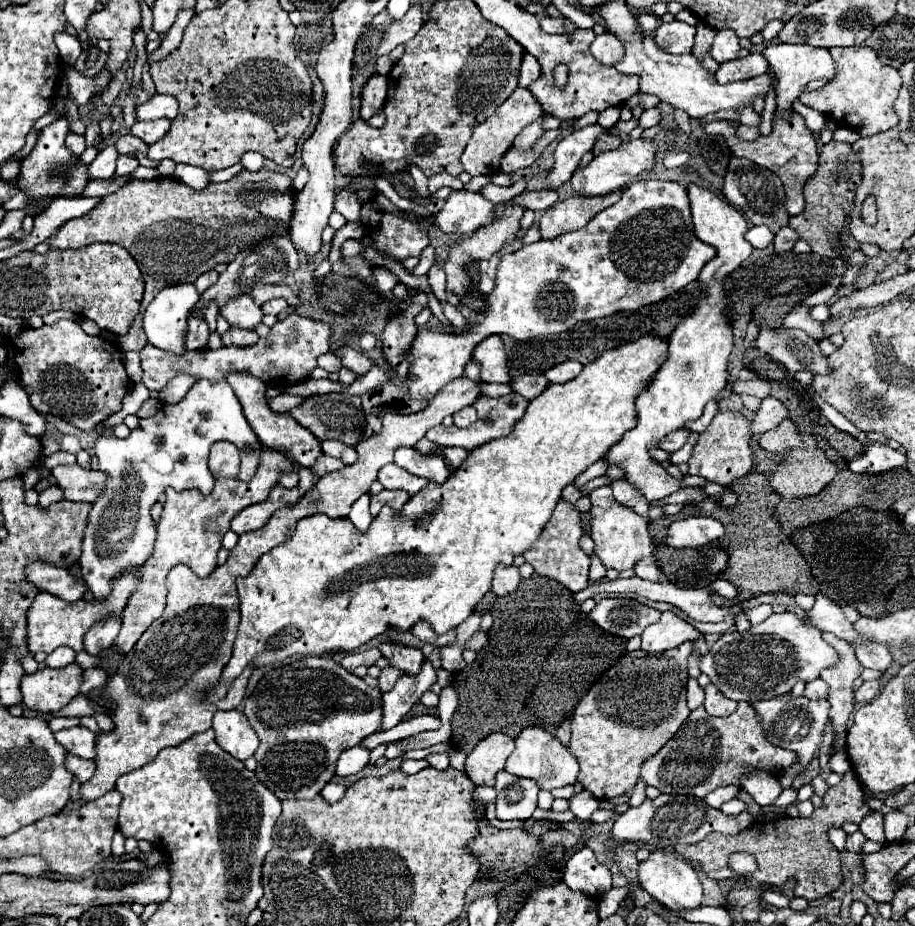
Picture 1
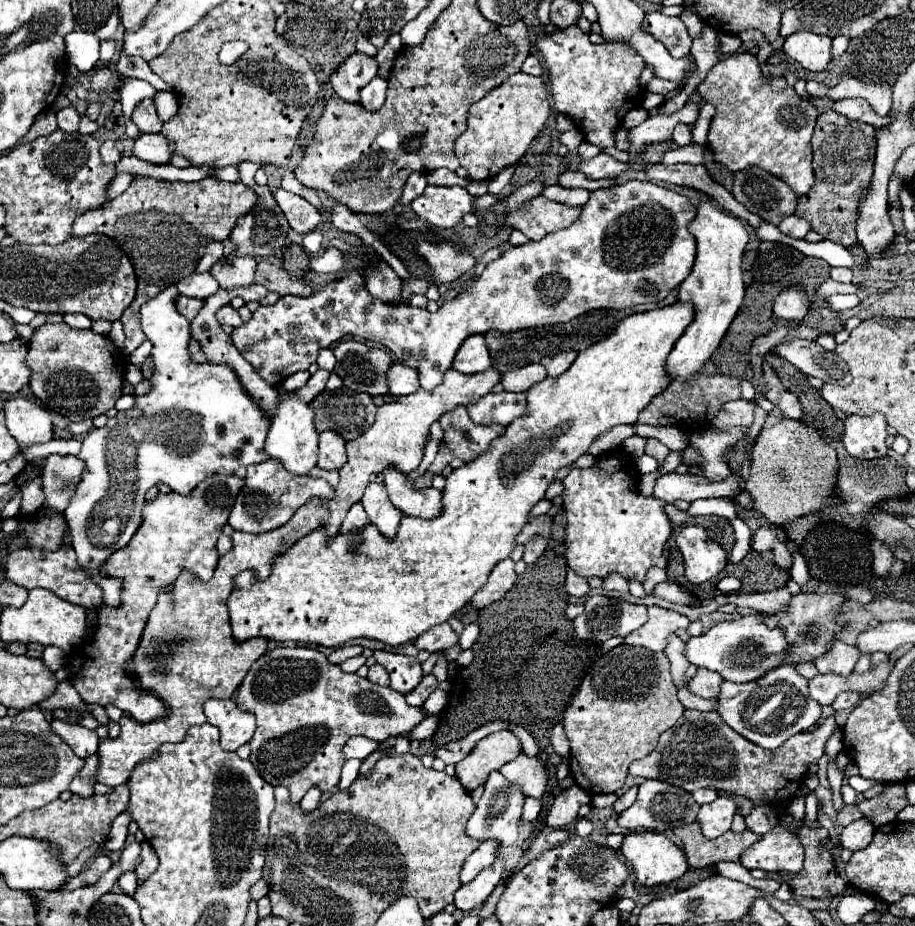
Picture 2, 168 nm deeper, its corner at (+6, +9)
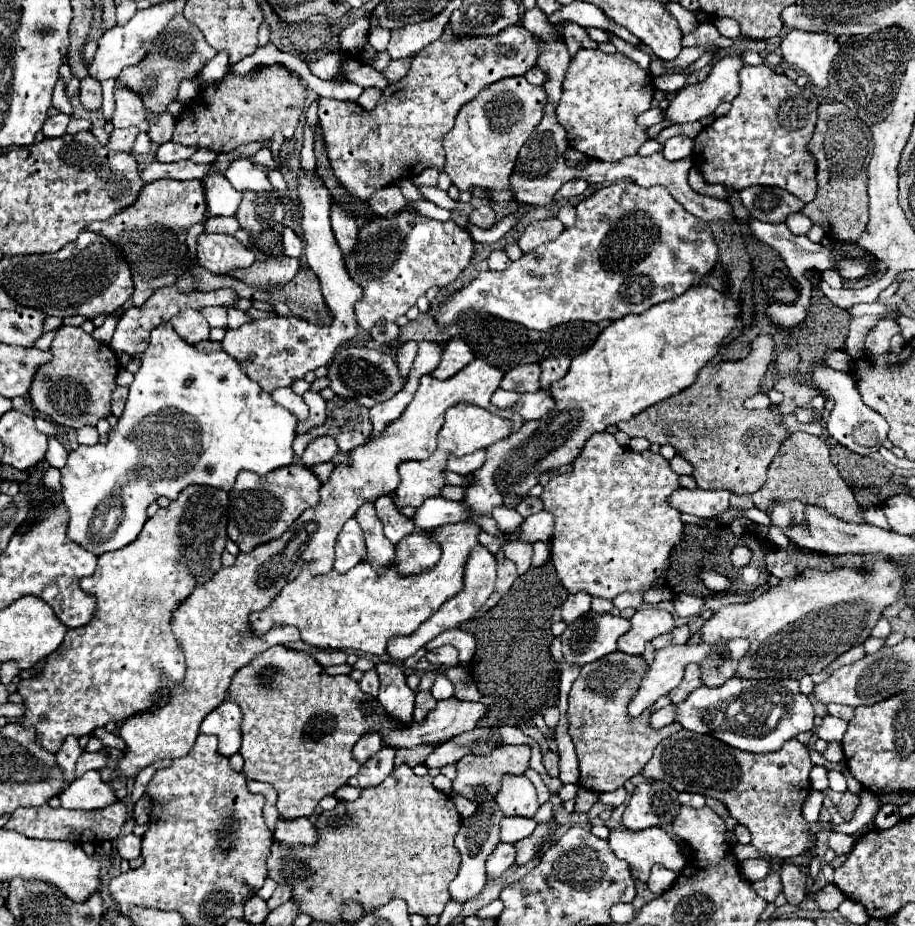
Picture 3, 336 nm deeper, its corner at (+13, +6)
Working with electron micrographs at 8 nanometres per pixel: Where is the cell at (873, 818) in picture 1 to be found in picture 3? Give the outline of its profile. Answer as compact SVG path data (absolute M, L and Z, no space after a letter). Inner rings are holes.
M832 831L828 837L828 845L836 855L848 855L854 847L854 837L846 835L846 833L836 833Z

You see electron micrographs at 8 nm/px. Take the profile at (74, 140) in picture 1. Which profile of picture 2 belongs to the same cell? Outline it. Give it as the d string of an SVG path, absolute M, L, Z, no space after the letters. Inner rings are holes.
M73 106L69 108L63 108L57 112L57 124L63 132L77 132L77 126L79 126L79 114Z

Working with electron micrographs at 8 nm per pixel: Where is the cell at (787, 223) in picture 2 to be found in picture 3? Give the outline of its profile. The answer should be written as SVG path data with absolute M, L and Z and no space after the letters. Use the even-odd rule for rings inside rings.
M792 213L788 219L786 219L786 225L788 229L794 233L794 235L806 235L808 229L812 227L812 221L808 217L804 217L802 213Z

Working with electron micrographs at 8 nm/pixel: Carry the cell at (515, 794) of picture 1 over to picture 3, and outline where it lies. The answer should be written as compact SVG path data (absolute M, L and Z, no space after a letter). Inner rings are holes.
M486 799L478 805L476 813L462 819L462 827L460 833L456 835L456 849L460 851L460 871L456 875L456 879L450 883L450 895L458 901L468 901L472 897L476 897L482 887L486 885L486 871L484 871L484 863L488 859L488 855L498 847L500 843L500 821L504 819L504 813L500 813L496 799Z

